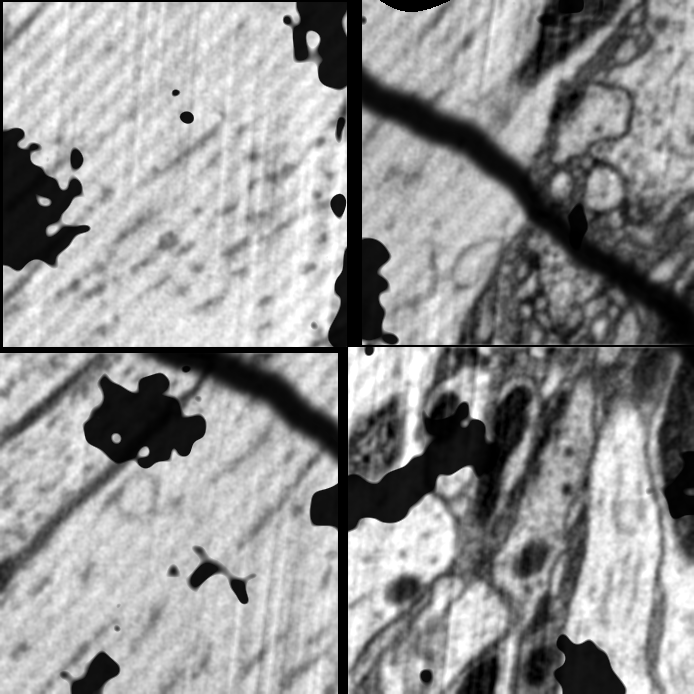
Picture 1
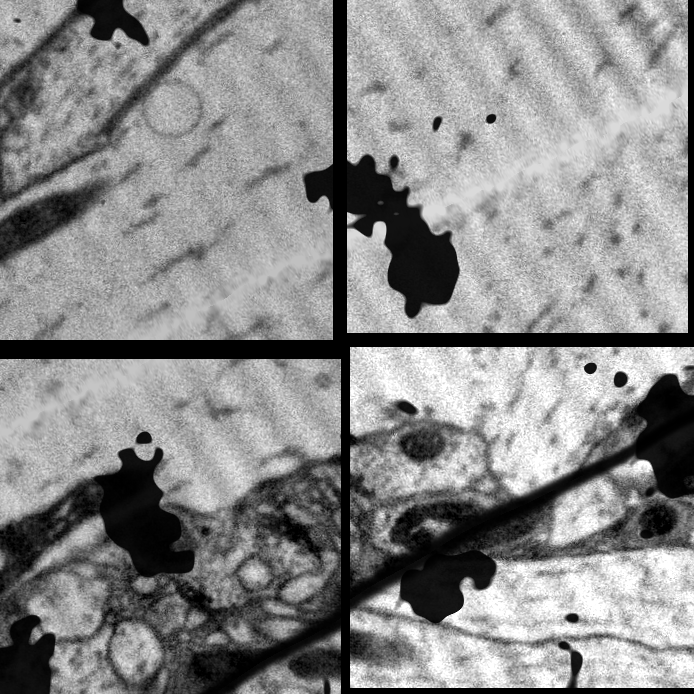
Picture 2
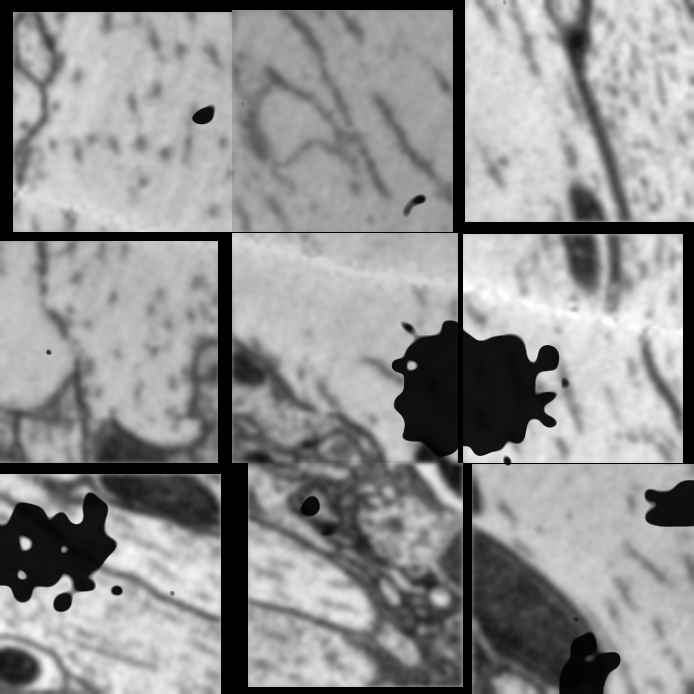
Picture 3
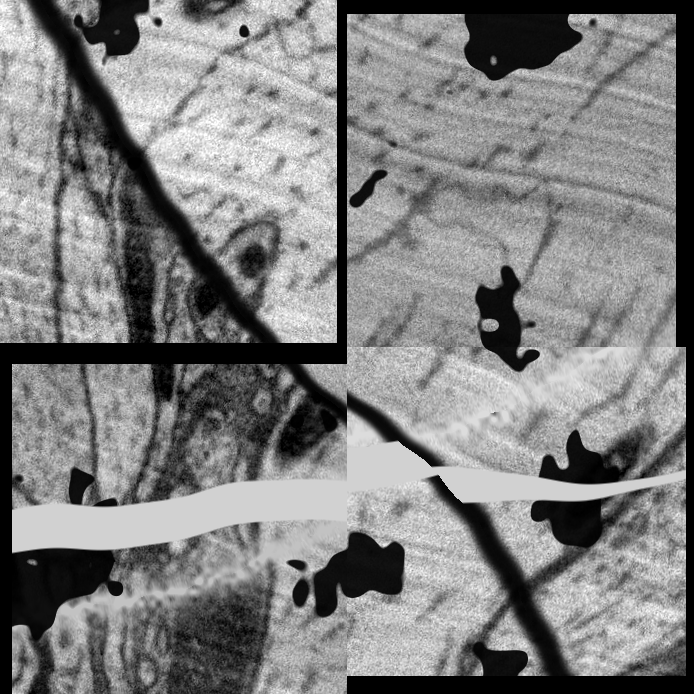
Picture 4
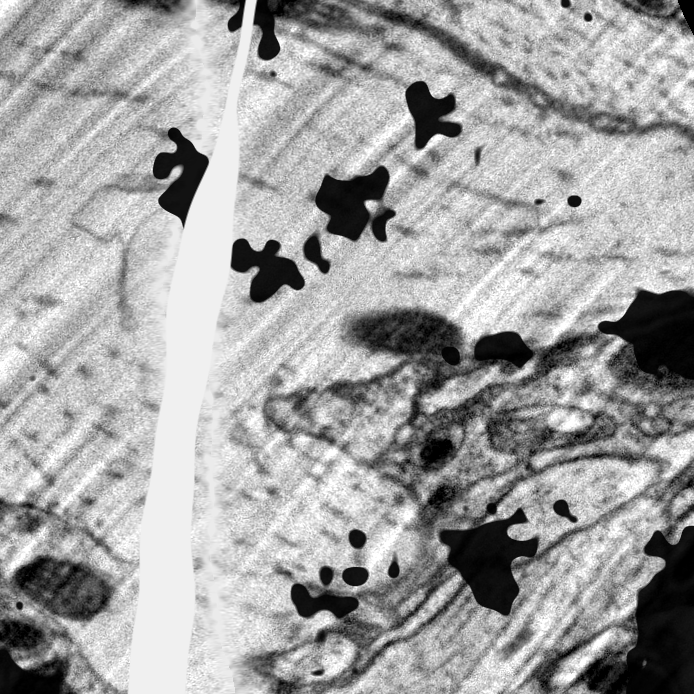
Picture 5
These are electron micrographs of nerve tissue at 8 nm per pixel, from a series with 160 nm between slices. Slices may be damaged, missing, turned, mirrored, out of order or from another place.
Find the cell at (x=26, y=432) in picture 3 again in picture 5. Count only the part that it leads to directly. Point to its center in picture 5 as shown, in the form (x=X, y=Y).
(x=328, y=656)

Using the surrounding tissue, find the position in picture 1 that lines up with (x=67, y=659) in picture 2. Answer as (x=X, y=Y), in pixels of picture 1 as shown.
(x=642, y=104)

